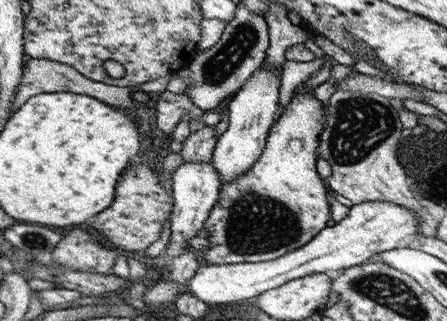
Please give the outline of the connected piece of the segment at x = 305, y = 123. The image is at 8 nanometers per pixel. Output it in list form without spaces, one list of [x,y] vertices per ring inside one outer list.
[[[300,85],[294,93],[295,97],[286,108],[280,111],[266,136],[262,153],[250,165],[246,173],[230,183],[222,183],[219,187],[218,199],[214,201],[203,228],[209,233],[206,239],[211,247],[197,250],[200,265],[204,264],[245,264],[264,262],[276,259],[285,253],[290,253],[308,243],[314,235],[326,227],[330,219],[326,192],[328,188],[316,173],[316,158],[318,156],[318,134],[322,130],[321,120],[325,116],[322,103],[314,100],[312,89],[304,91]]]

